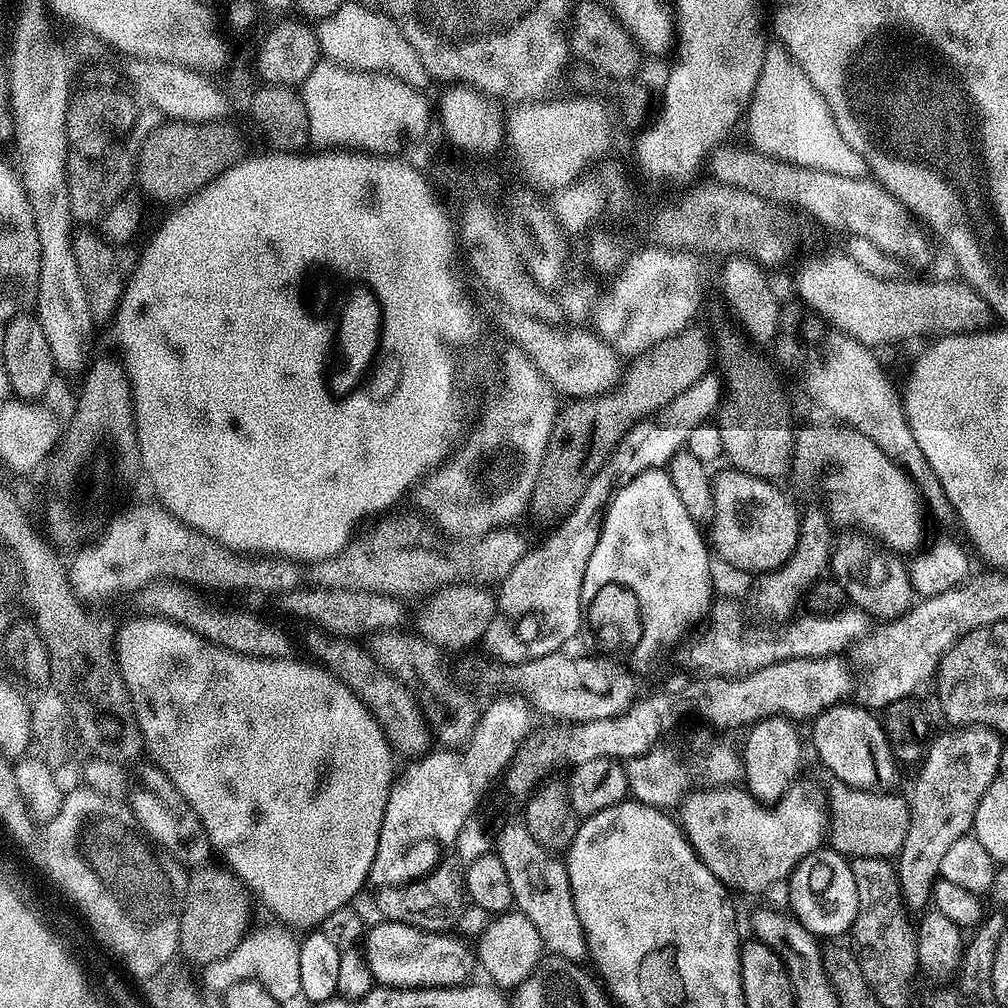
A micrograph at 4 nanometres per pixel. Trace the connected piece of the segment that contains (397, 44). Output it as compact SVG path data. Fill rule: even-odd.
M345 2L330 14L330 18L319 21L314 31L325 61L356 72L385 72L411 88L424 90L430 83L426 66L422 66L422 60L410 42L406 42L398 26L383 12L362 6L359 2Z

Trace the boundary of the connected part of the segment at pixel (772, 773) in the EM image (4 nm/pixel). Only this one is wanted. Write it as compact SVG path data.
M767 716L751 725L743 733L744 752L742 751L742 780L746 785L746 791L761 802L775 802L783 796L785 790L797 779L796 771L800 768L800 736L796 733L797 725L793 721L782 716Z

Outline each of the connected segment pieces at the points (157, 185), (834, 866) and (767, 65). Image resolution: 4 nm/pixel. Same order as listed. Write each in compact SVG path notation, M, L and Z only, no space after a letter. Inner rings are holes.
M228 120L189 124L186 121L164 122L154 130L134 160L134 176L145 197L156 200L187 200L218 174L245 159L244 136ZM140 184L140 185L139 185Z
M821 846L808 857L798 862L792 875L786 881L788 887L788 904L791 915L806 926L806 930L817 938L840 938L840 935L851 933L852 923L856 921L858 914L858 890L854 882L852 865L845 857L841 856L831 846Z
M772 42L765 47L762 58L762 74L758 74L756 89L751 102L746 109L746 124L748 120L748 140L755 151L774 160L786 164L796 164L802 168L813 168L826 174L842 174L846 178L864 176L867 168L862 158L846 146L842 134L838 134L838 126L834 126L834 118L826 106L826 102L796 63L790 58L787 50L779 43Z

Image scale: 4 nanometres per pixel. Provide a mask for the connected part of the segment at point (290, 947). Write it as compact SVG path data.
M275 927L247 933L226 958L203 965L200 972L205 986L223 992L235 982L250 980L262 985L278 1004L298 998L302 991L301 943L291 931Z

